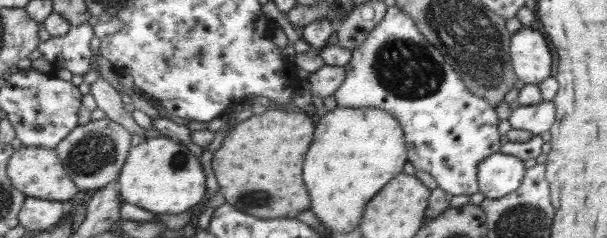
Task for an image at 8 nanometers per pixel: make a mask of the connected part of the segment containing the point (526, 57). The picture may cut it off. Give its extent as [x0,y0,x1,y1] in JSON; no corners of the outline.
[510,28,552,84]

